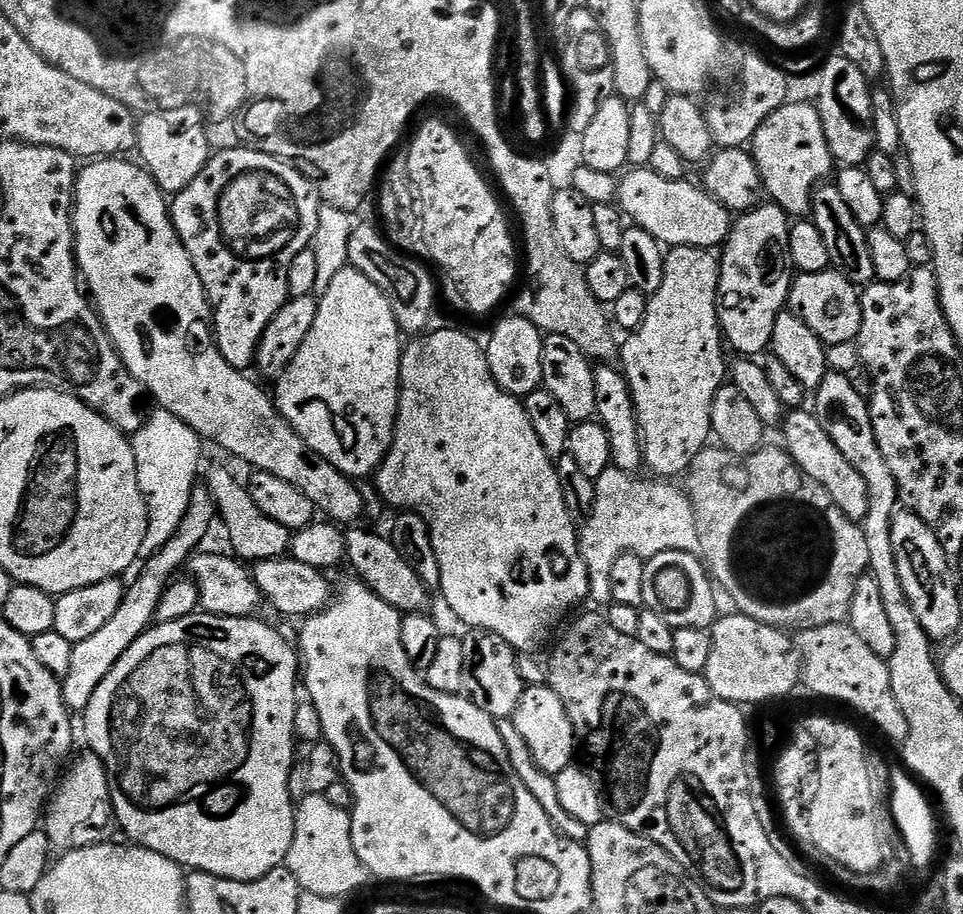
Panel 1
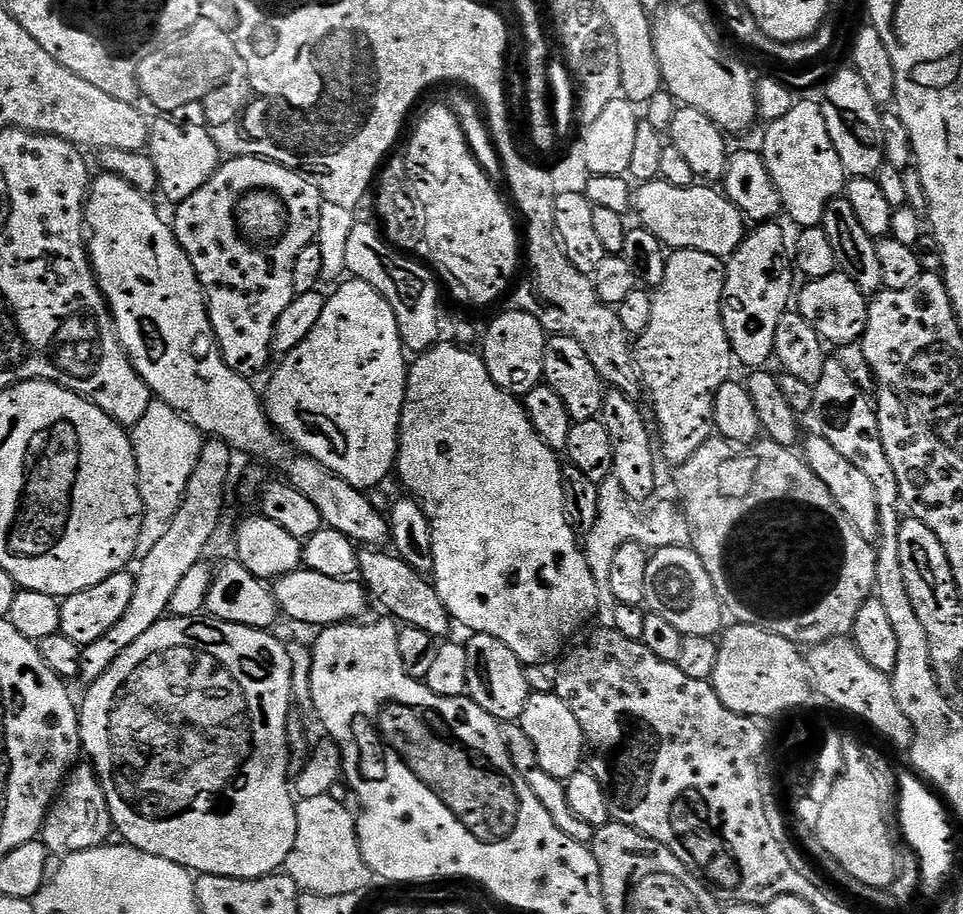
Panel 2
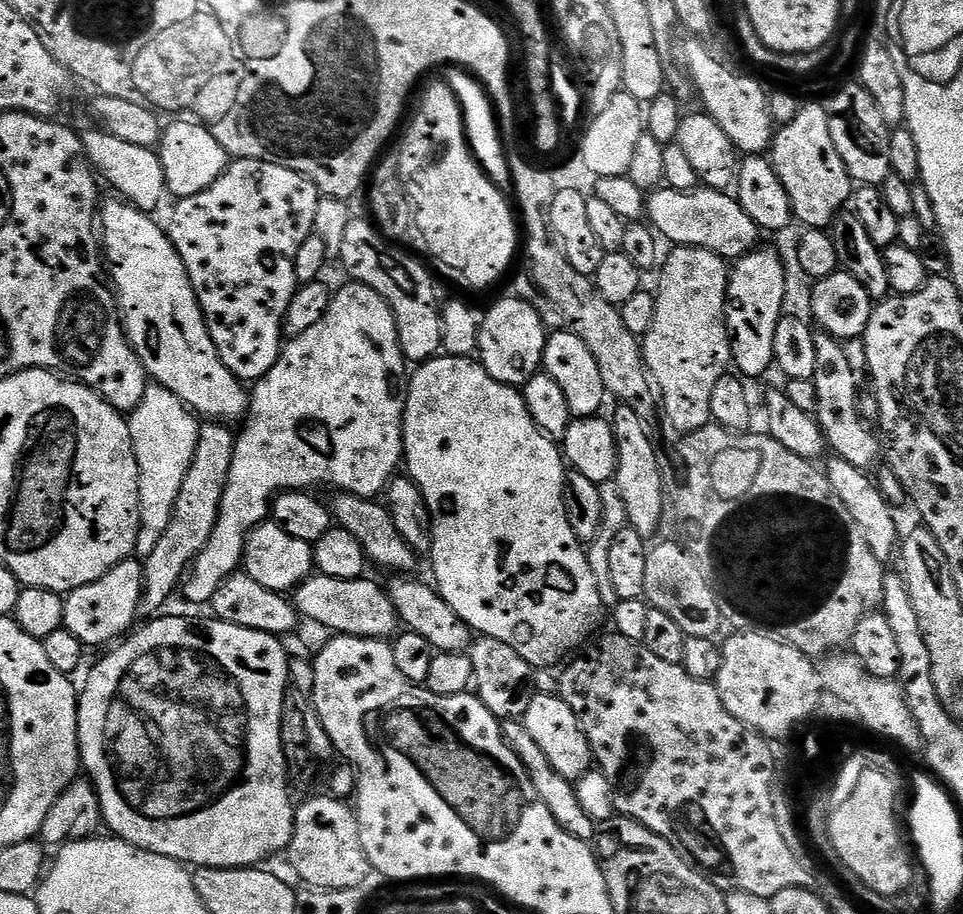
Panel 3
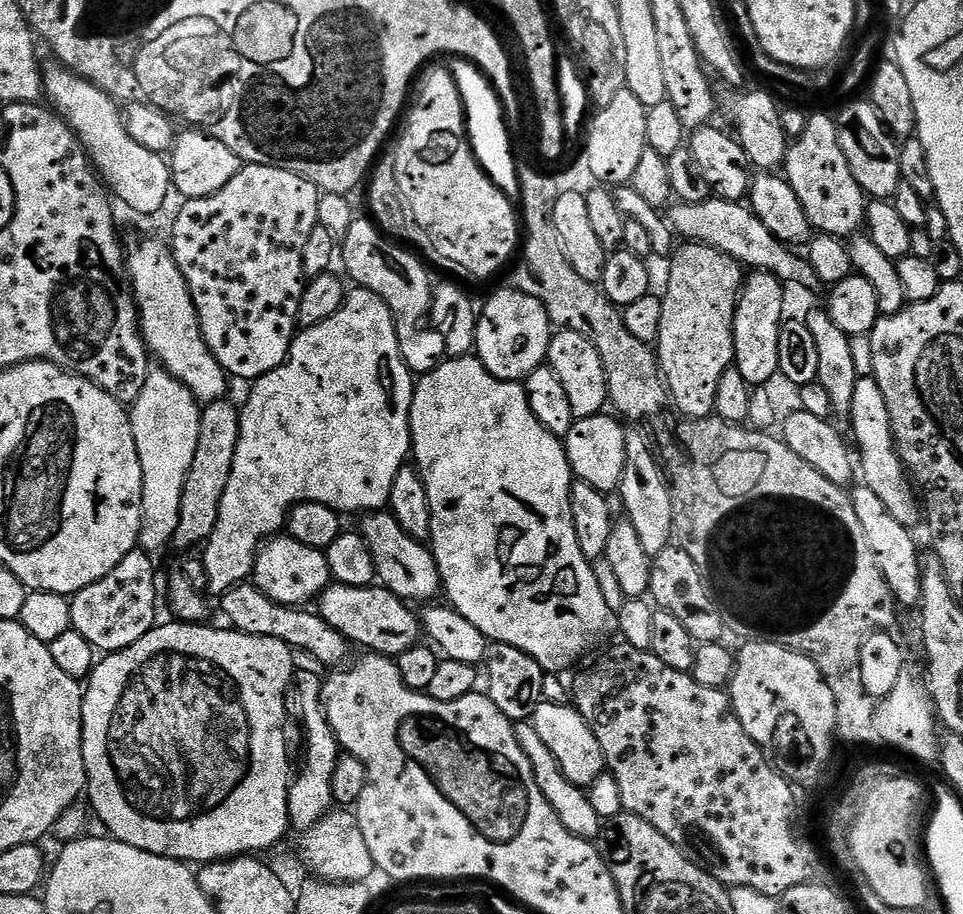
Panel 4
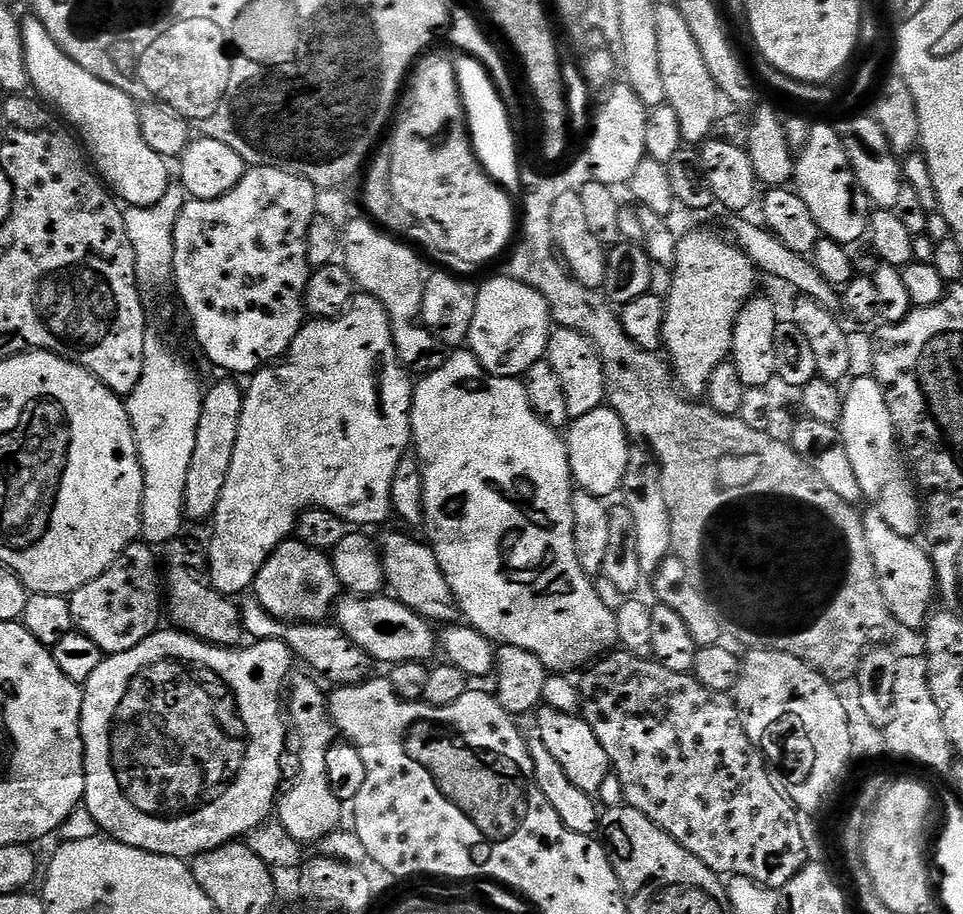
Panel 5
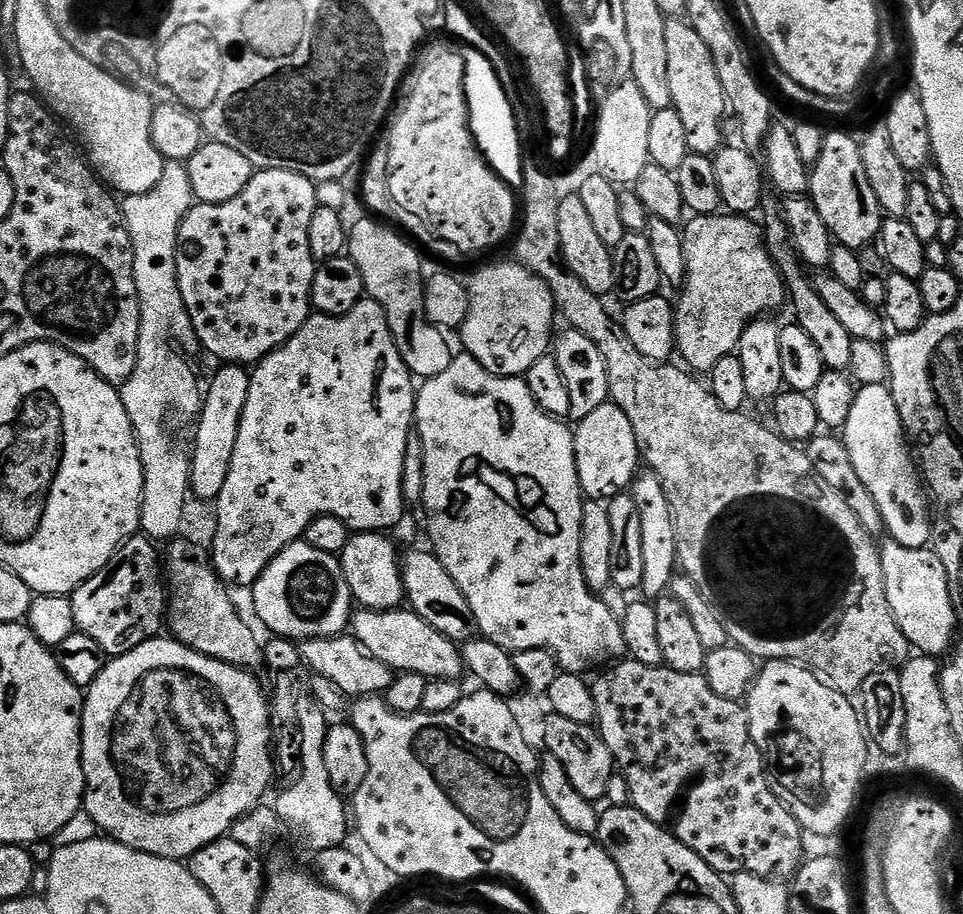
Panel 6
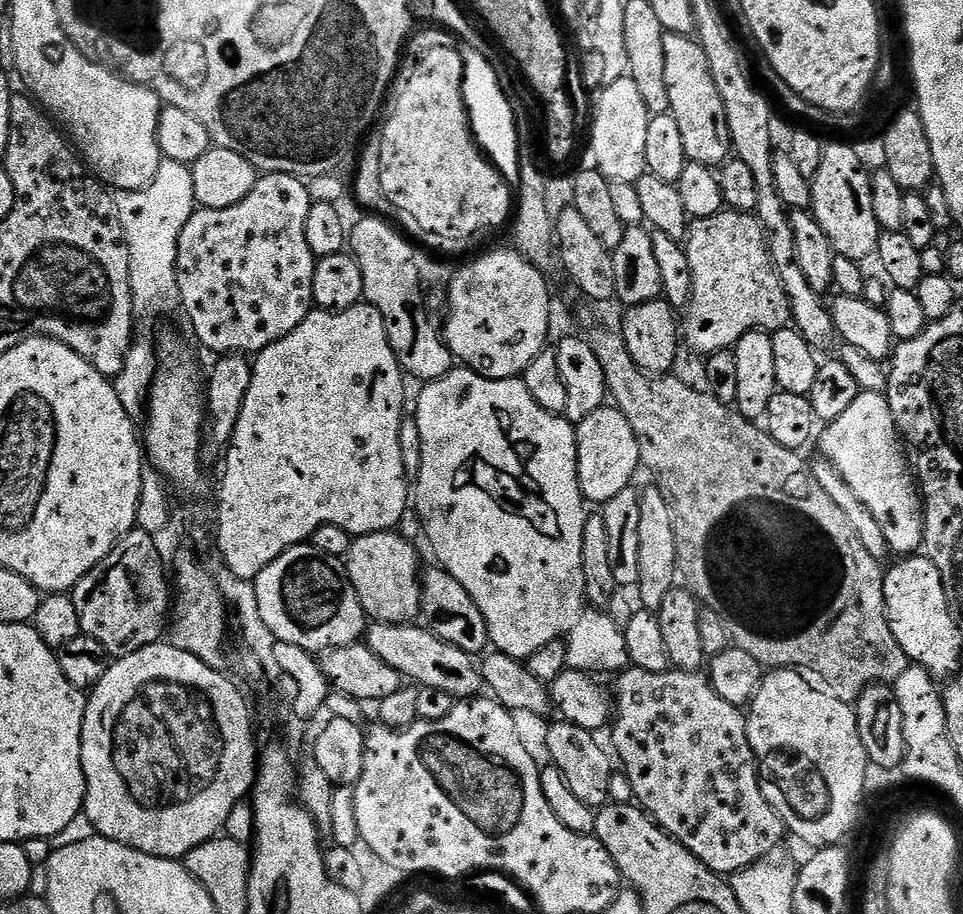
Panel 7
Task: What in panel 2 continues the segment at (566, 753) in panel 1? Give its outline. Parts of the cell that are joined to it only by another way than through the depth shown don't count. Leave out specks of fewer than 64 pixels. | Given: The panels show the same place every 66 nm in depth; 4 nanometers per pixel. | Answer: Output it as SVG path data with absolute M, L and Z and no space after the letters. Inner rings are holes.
M536 690L528 697L526 710L520 715L520 729L532 743L536 751L536 762L540 769L555 780L567 782L576 772L581 771L586 753L586 741L582 734L582 726L578 726L578 718L574 718L574 710L562 702L552 690Z

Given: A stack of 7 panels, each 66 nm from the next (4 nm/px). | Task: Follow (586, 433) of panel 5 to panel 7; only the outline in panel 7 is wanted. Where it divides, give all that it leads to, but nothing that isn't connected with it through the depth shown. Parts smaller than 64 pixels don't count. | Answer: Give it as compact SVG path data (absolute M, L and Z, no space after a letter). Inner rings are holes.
M615 406L594 410L590 418L575 425L576 453L578 454L578 482L580 493L589 505L603 506L610 498L622 494L622 490L633 487L636 471L641 471L638 438L630 430L630 422Z

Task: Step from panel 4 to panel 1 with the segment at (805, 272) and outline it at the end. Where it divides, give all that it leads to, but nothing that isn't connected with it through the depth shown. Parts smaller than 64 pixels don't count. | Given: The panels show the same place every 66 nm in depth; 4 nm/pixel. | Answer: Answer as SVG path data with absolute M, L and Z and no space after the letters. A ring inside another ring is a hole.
M649 167L632 168L625 171L623 176L618 184L620 211L635 227L646 230L662 246L669 249L690 246L716 250L728 239L734 223L733 213L703 187L695 188L691 179L662 178Z

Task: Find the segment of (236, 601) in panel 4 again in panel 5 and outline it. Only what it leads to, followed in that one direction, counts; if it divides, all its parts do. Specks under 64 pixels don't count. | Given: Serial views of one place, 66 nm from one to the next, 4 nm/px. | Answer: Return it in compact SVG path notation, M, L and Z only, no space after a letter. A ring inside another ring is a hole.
M244 598L239 601L240 625L253 641L281 640L293 654L297 661L300 660L317 677L326 679L332 686L347 686L349 684L363 684L373 675L372 657L362 650L350 637L344 635L339 627L332 622L321 623L289 623L270 615L254 598Z

